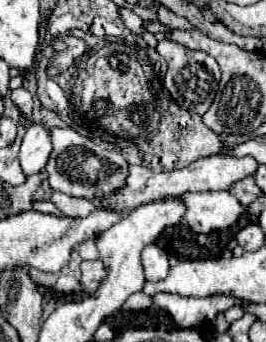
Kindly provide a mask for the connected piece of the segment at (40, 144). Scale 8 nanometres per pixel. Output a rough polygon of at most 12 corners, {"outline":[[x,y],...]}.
{"outline":[[33,123],[23,135],[19,163],[25,175],[45,167],[51,141]]}

